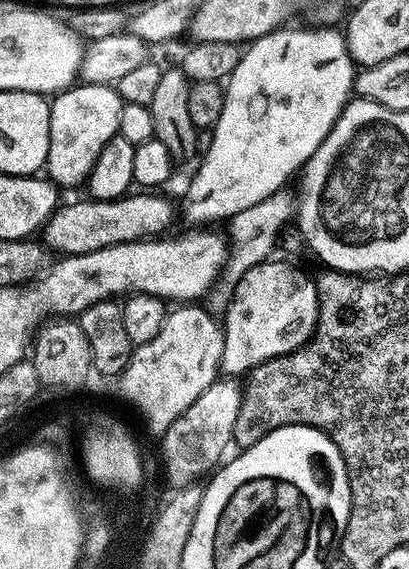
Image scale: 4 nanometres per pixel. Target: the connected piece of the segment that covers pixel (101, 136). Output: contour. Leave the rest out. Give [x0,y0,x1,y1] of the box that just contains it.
[45,82,122,189]

